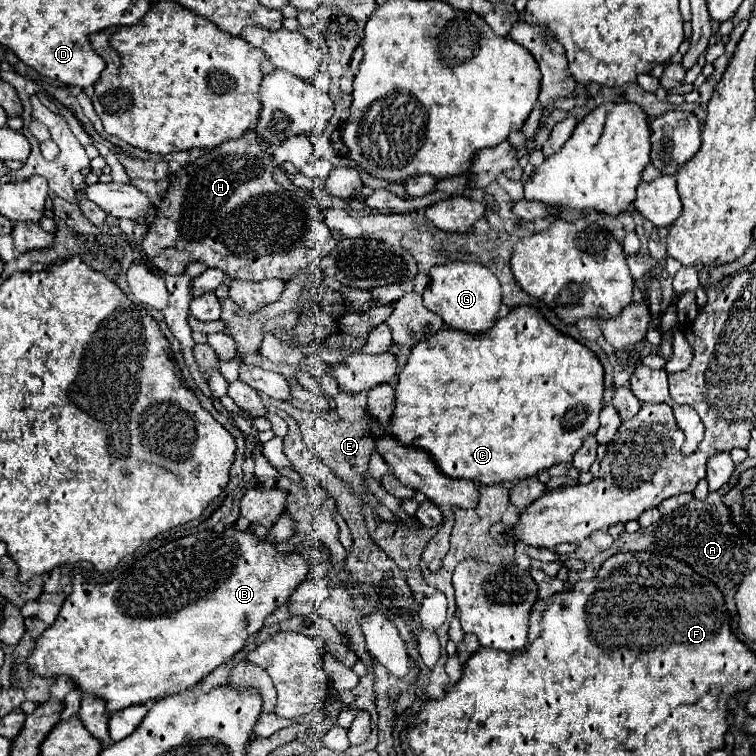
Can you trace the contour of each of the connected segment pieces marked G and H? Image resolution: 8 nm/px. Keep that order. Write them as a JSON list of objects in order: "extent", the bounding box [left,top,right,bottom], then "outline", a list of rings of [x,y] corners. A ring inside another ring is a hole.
[{"extent":[424,262,502,334],"outline":[[[448,262],[434,266],[428,272],[428,288],[424,292],[424,306],[434,314],[442,316],[446,326],[462,330],[466,334],[484,334],[494,326],[498,310],[502,306],[502,290],[498,278],[484,266],[474,262]]]},{"extent":[142,130,322,280],"outline":[[[248,130],[242,138],[228,140],[190,162],[180,172],[170,174],[166,194],[142,238],[142,248],[148,262],[166,274],[182,274],[190,262],[204,262],[210,268],[224,270],[236,280],[290,280],[298,270],[322,258],[322,254],[310,248],[310,242],[306,240],[314,220],[314,198],[292,184],[286,172],[274,164],[268,146],[262,144],[254,130]]]}]

